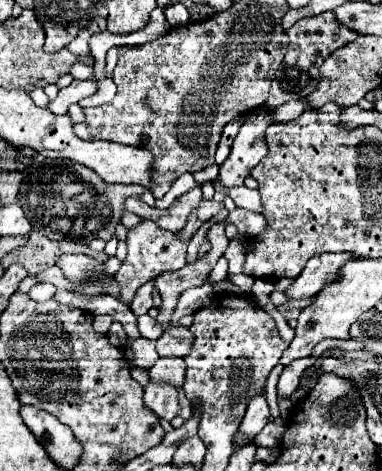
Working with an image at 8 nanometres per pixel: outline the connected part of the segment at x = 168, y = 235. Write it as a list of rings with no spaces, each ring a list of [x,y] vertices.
[[[141,220],[137,226],[129,228],[127,232],[127,258],[121,262],[119,272],[115,274],[115,282],[119,284],[119,302],[131,304],[135,292],[145,282],[153,280],[161,272],[173,272],[185,266],[187,262],[187,240],[181,240],[177,232],[169,232],[159,228],[151,220]]]

